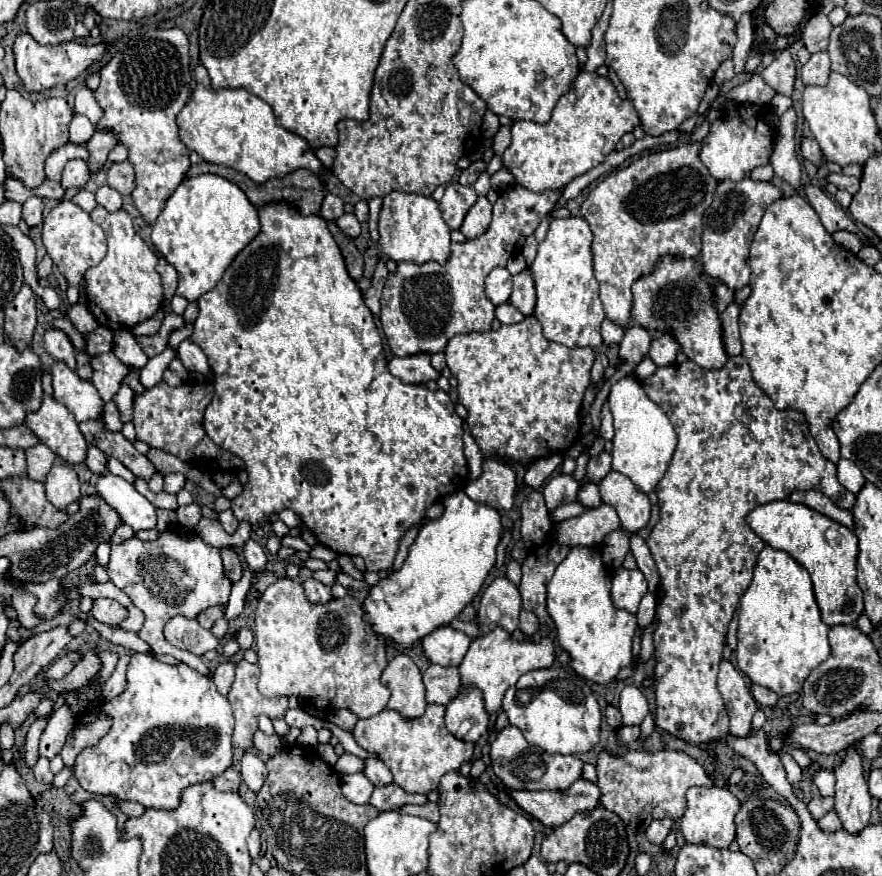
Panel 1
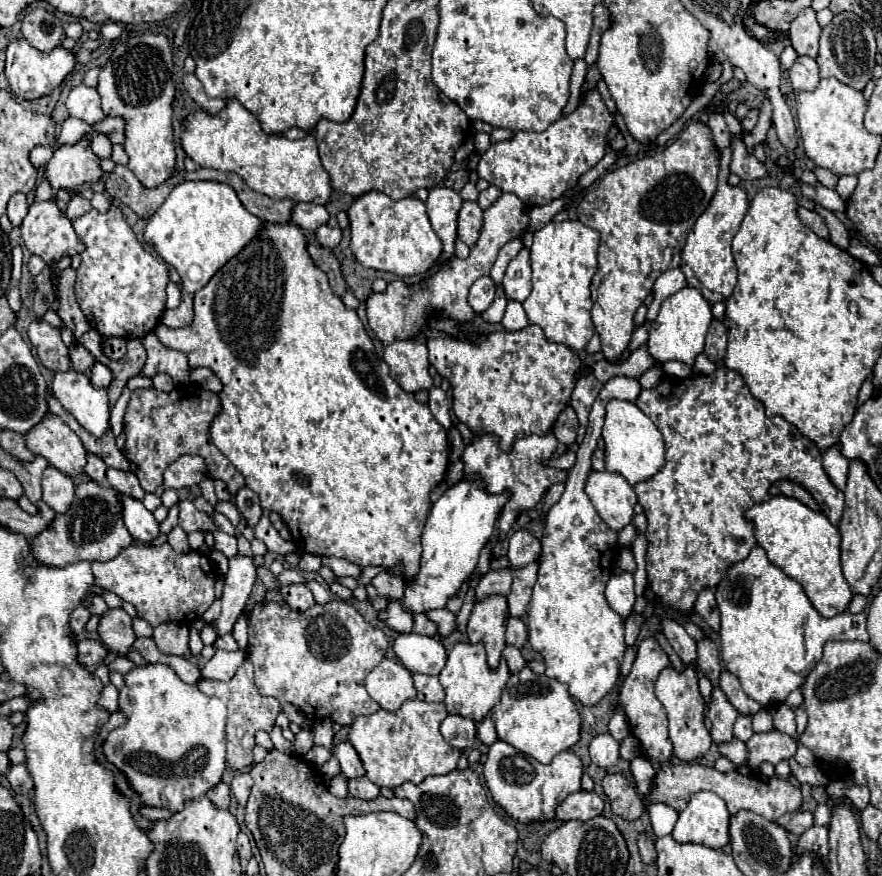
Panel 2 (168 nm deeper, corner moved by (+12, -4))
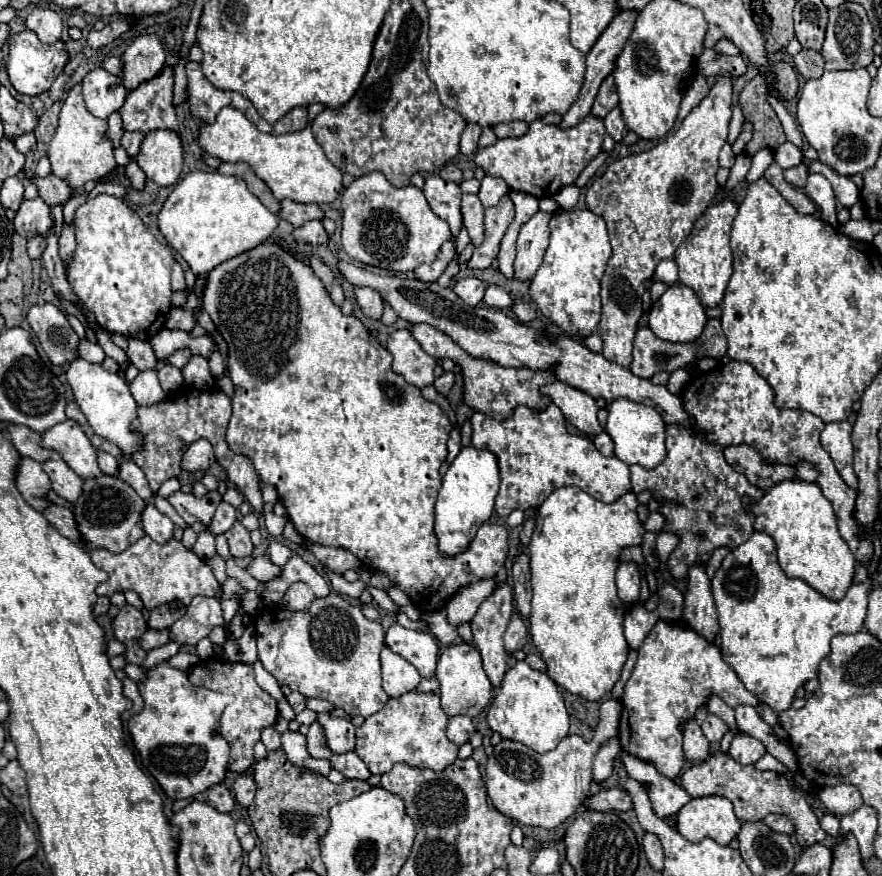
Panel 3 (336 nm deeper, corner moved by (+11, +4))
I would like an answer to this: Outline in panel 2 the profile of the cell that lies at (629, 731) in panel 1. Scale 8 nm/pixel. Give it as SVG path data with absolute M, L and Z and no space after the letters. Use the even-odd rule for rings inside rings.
M603 733L591 741L589 753L595 765L601 769L611 769L619 759L619 743L609 733Z

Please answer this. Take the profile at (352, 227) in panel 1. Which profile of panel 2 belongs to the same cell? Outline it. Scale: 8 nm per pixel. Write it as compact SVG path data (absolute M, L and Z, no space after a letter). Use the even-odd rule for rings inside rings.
M321 225L321 227L317 229L317 233L315 233L315 239L317 239L317 243L319 243L321 247L335 249L335 247L339 245L339 241L341 241L341 229L339 229L339 227L331 229L331 227L327 227L327 225Z

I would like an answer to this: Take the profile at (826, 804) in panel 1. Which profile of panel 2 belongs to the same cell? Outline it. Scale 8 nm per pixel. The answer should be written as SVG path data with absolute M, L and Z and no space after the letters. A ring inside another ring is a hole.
M797 811L797 813L789 813L789 815L779 817L777 823L793 835L801 835L813 825L813 815L809 811Z

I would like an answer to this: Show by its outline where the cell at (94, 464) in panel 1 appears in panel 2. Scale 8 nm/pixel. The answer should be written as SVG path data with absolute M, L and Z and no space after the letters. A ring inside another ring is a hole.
M97 455L87 457L85 473L89 475L89 479L93 479L97 483L103 483L105 481L105 471L107 471L107 465L105 465L105 461L101 457L97 457Z

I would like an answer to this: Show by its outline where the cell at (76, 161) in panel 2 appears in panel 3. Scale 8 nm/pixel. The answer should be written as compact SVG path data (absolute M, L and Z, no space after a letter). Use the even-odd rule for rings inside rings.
M74 85L62 105L56 135L52 137L48 145L48 159L52 163L52 173L66 179L76 191L84 189L86 181L100 181L106 177L114 167L114 155L112 155L112 143L104 137L106 133L106 121L94 117L82 99L80 85Z

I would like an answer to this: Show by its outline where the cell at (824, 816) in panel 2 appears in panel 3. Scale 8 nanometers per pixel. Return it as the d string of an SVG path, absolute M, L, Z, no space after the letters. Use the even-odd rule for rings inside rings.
M826 813L826 815L820 819L820 827L822 827L822 829L828 833L828 835L836 837L836 835L840 833L840 819L838 819L836 815Z

